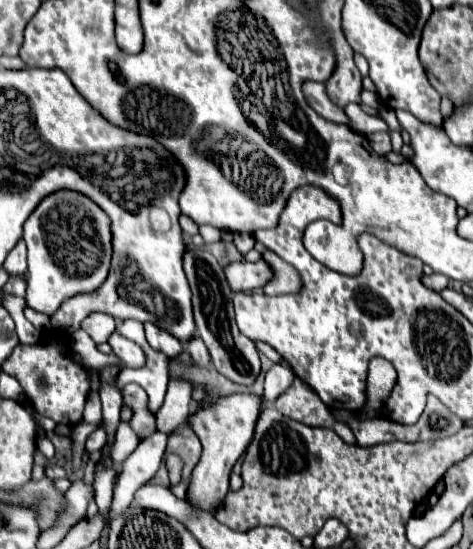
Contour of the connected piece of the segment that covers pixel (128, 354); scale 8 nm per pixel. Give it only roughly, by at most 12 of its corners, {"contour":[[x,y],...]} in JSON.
{"contour":[[113,332],[107,342],[127,368],[145,366],[139,344]]}

